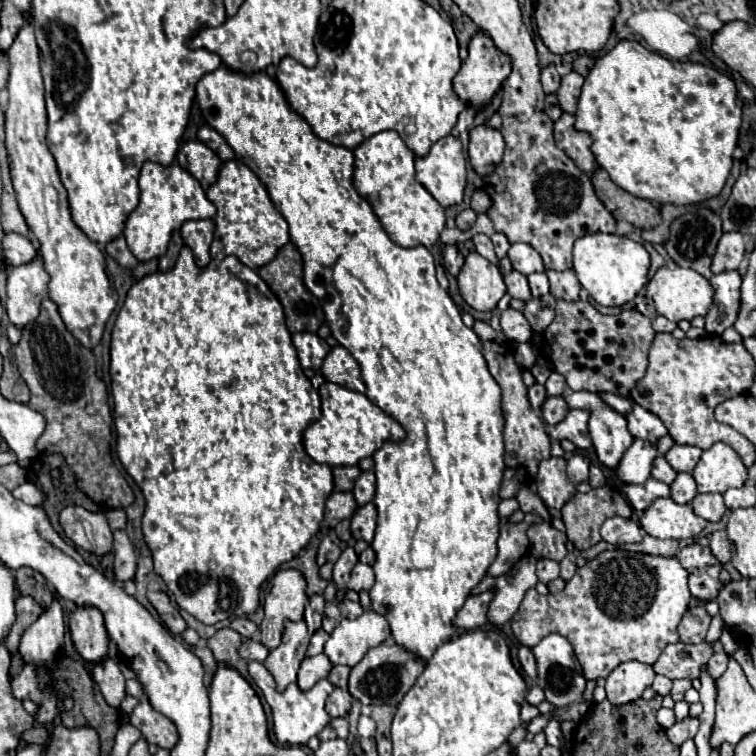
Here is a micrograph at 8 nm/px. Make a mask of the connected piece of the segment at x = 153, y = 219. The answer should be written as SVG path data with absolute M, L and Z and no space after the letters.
M146 161L140 171L138 187L140 187L140 203L132 211L124 227L126 243L138 261L162 257L166 253L172 233L178 231L186 221L212 219L216 215L216 207L206 199L206 193L200 187L200 183L176 163L172 163L170 167L162 167L158 163Z

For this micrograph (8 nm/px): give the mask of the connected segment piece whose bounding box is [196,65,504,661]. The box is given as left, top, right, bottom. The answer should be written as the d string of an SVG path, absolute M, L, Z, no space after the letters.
M218 67L216 71L204 75L198 81L196 87L196 101L200 105L200 111L204 115L204 119L208 121L210 127L214 127L234 149L236 159L240 159L244 165L248 165L258 179L264 183L264 187L268 189L268 195L274 203L276 209L280 209L282 217L288 221L290 227L290 239L294 245L298 245L298 251L304 259L304 285L308 287L308 291L316 297L320 297L326 321L332 329L334 339L346 347L352 357L360 363L362 369L362 379L366 385L366 397L378 405L386 415L394 417L406 431L406 437L402 441L386 441L384 447L380 447L374 453L374 473L376 473L376 497L374 497L374 505L378 509L378 525L376 525L376 535L372 541L372 547L376 551L376 563L374 563L374 575L376 575L376 583L370 589L370 599L372 599L372 609L380 615L386 617L386 621L390 623L392 629L392 637L398 645L406 647L408 651L416 653L420 659L428 661L434 651L446 643L452 633L454 633L454 615L458 613L458 609L462 607L462 603L466 601L466 597L470 595L470 589L476 587L480 583L480 579L486 575L486 569L490 567L490 563L496 557L496 539L498 539L498 487L502 481L502 473L504 473L504 439L502 439L502 431L504 431L504 417L500 411L500 387L494 381L494 377L490 375L486 361L482 357L482 345L478 335L468 329L462 323L460 311L456 307L456 303L452 301L452 297L448 295L448 291L444 291L438 281L436 281L436 273L434 273L434 257L432 253L418 245L412 249L404 249L400 245L396 245L394 241L390 241L390 237L386 235L386 231L382 229L378 217L374 215L372 207L368 205L366 199L362 199L358 195L358 191L352 187L352 171L354 171L354 153L346 147L338 147L332 143L326 143L322 139L318 139L310 125L290 109L290 105L286 103L282 89L278 87L278 83L274 79L270 79L266 73L254 73L254 75L242 75L242 73L234 73L228 67Z

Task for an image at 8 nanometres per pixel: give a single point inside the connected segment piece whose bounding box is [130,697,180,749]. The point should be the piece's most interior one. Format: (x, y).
(156, 728)

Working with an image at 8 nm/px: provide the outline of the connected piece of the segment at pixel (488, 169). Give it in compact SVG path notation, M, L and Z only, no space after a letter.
M480 125L470 131L470 165L482 179L486 179L494 171L494 167L502 163L502 153L504 139L498 129Z

